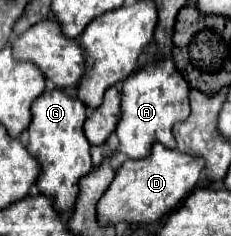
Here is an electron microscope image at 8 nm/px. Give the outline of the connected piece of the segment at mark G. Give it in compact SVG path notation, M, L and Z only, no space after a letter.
M62 89L44 91L32 103L32 123L28 127L30 143L28 151L40 159L42 173L36 181L40 193L50 195L54 199L54 207L64 213L74 207L78 191L80 191L80 177L84 177L92 169L90 161L90 143L84 137L82 125L86 119L86 105Z

